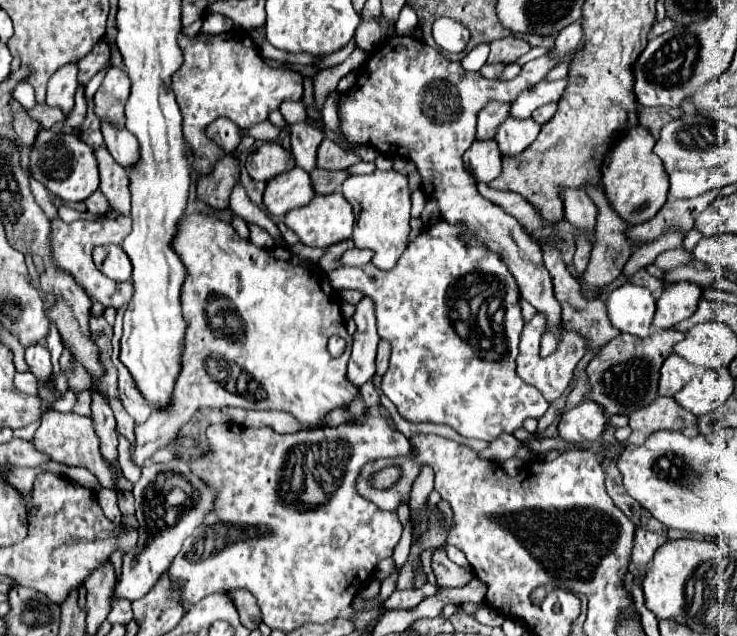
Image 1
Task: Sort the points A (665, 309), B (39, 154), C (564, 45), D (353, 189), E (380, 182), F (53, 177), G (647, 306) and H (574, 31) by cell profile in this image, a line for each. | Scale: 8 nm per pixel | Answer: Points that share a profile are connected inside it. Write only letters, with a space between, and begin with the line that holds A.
A
B F
C H
D E
G

